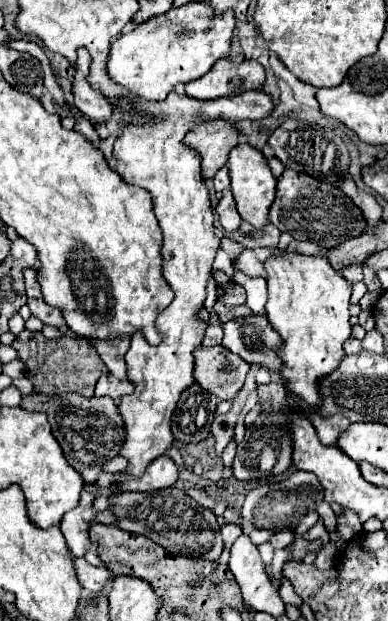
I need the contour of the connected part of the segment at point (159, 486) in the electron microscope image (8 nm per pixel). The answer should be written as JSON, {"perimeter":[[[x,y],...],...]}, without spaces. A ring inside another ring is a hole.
{"perimeter":[[[169,456],[155,458],[141,478],[137,476],[123,476],[123,474],[111,474],[105,472],[97,478],[97,484],[103,490],[109,490],[109,486],[119,486],[121,490],[135,490],[135,492],[151,492],[151,490],[163,490],[177,482],[179,468]]]}

